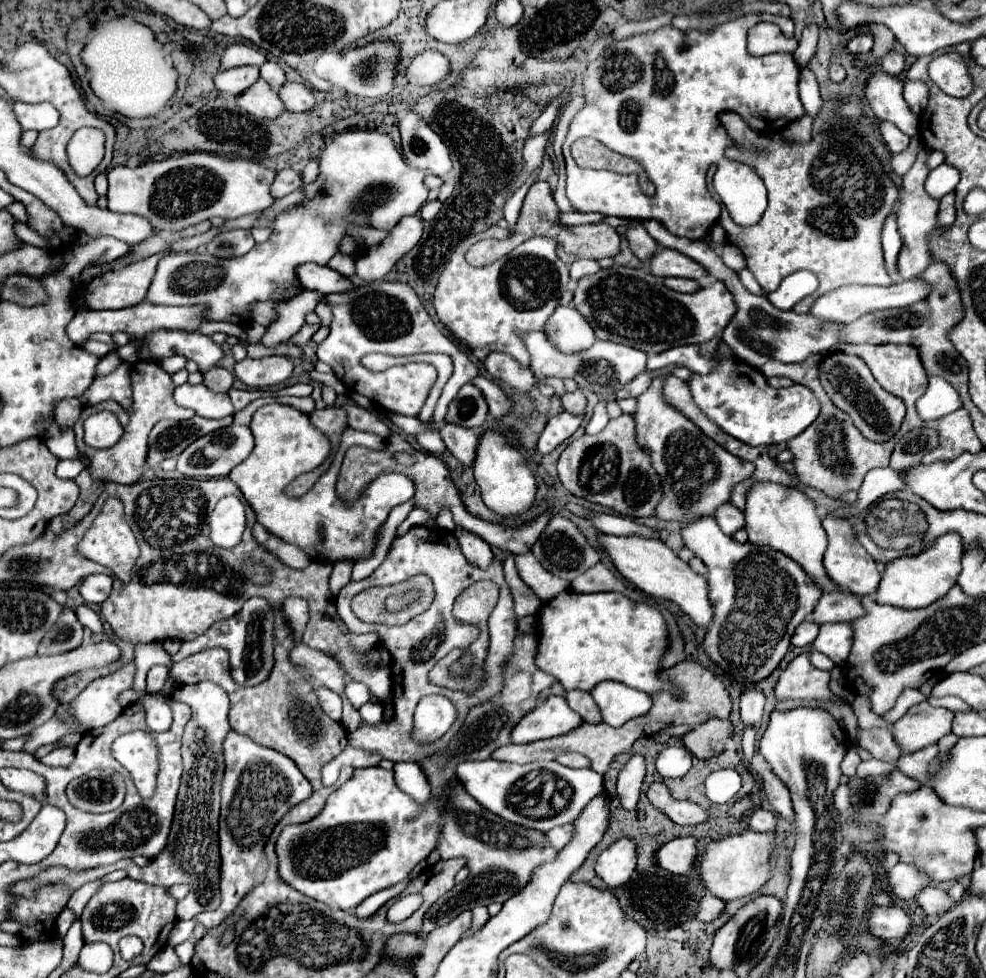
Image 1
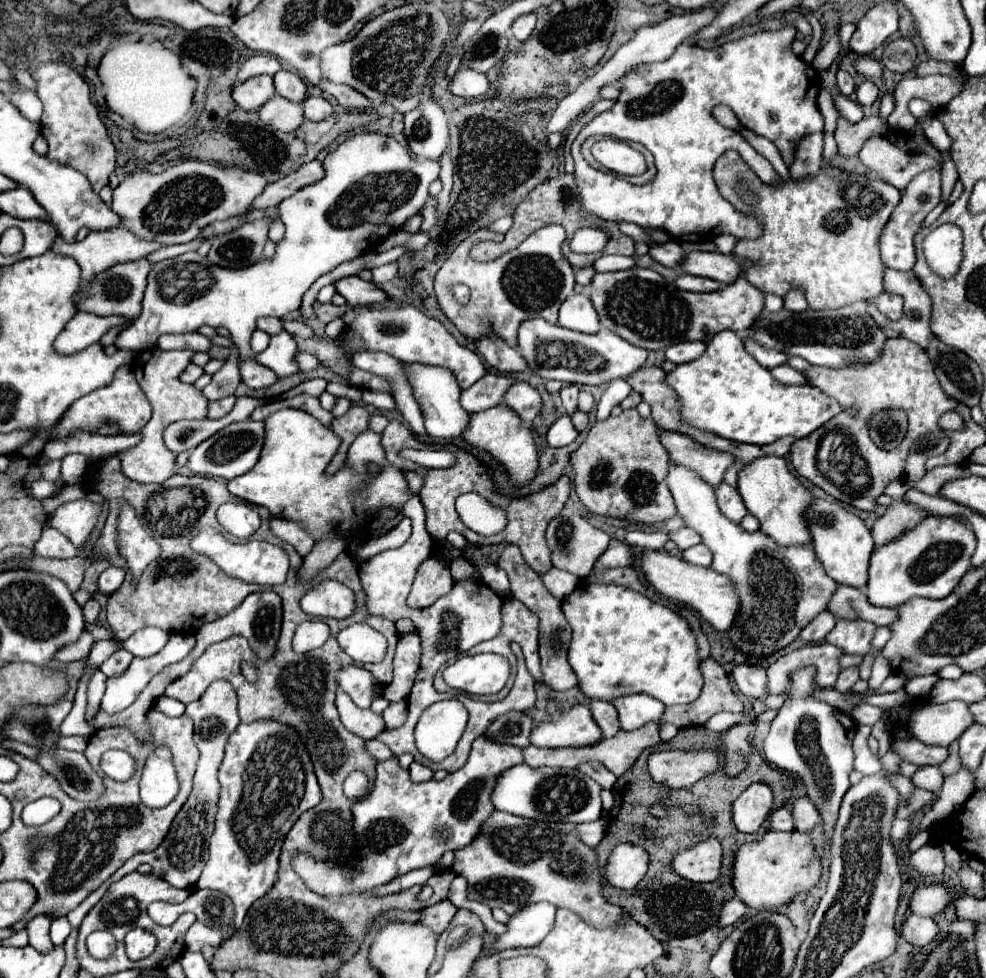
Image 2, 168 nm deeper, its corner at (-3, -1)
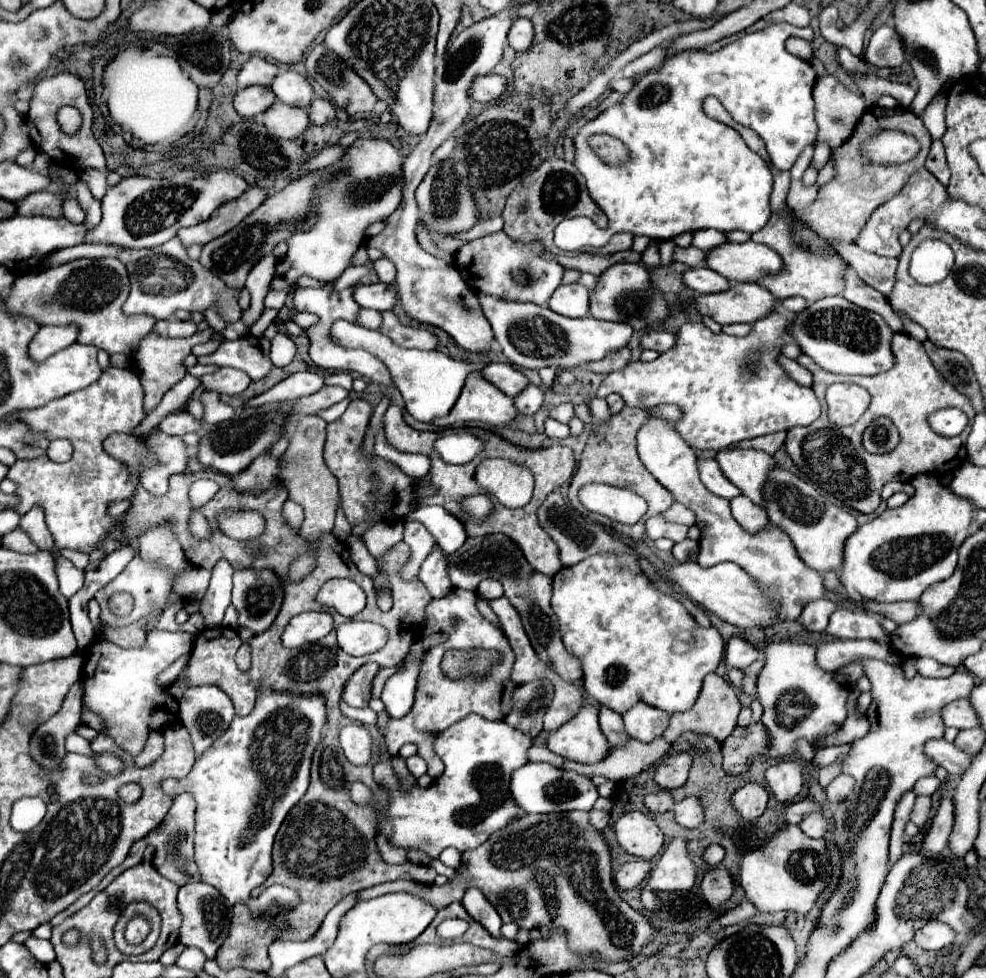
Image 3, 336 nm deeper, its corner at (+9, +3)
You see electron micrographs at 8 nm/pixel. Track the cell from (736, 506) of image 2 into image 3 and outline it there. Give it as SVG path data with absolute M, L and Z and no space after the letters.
M698 458L698 470L700 470L702 484L710 492L714 492L716 496L732 500L732 498L742 494L742 492L738 492L738 488L730 480L724 478L724 474L722 474L722 470L714 458Z

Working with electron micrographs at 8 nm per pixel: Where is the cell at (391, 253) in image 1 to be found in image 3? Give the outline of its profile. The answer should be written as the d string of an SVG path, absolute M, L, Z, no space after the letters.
M380 258L380 260L372 262L372 268L376 270L380 282L394 284L394 280L396 280L396 266L388 258Z

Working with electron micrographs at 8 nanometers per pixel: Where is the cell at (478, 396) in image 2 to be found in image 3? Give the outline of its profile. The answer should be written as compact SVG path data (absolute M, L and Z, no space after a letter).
M500 362L488 364L482 370L482 374L488 382L498 386L510 398L516 398L528 384L528 378L520 370L516 370L512 364L500 364Z

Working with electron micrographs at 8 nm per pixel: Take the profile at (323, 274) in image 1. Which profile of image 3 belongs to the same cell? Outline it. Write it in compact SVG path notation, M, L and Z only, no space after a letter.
M382 282L366 284L356 288L354 300L362 308L374 308L378 312L386 312L398 304L398 290L394 284L382 284Z

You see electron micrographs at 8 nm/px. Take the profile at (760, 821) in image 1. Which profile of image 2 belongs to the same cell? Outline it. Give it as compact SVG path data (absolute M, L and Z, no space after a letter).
M788 806L774 810L768 816L768 824L770 824L770 830L794 830L794 820L792 820Z

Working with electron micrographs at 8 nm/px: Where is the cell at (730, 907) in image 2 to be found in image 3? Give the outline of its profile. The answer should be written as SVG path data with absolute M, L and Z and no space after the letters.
M744 900L740 906L736 906L734 910L726 912L724 916L720 916L718 922L720 922L722 926L734 926L734 924L740 924L740 922L752 918L756 912L758 912L756 906L754 906L752 902L748 902L748 900Z

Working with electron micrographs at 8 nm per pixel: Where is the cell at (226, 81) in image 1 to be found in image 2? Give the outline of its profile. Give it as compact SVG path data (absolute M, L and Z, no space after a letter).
M270 76L248 78L246 82L234 86L232 98L242 110L258 110L274 94L274 84Z

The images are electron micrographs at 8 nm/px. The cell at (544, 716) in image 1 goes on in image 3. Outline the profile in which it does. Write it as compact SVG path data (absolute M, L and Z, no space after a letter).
M582 706L560 730L550 732L546 746L554 754L582 764L600 762L612 750L598 726L598 706Z

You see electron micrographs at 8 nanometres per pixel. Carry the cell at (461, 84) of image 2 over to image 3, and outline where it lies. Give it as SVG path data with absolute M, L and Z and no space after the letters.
M488 74L488 76L482 76L482 78L476 78L472 88L470 88L470 96L476 100L476 102L496 102L500 100L504 94L506 94L506 88L508 88L508 80L506 76L500 76L500 74Z

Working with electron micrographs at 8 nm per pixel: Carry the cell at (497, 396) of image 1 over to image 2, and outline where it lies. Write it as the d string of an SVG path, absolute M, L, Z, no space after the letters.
M516 382L510 386L510 390L504 394L502 404L506 404L510 410L514 410L524 422L532 424L536 414L540 412L542 400L540 394L526 382Z

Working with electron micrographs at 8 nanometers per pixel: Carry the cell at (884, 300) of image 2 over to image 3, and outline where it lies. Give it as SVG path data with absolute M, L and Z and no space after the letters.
M902 316L902 322L905 333L909 334L913 338L916 338L920 342L927 340L926 330L922 326L912 322L909 318L906 318L906 316Z

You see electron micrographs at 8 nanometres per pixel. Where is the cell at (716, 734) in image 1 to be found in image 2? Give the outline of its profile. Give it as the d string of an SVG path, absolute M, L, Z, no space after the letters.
M740 722L726 732L720 734L720 744L724 746L724 766L722 770L728 776L736 776L744 770L748 762L748 754L752 752L752 740L754 740L756 726L750 722Z

